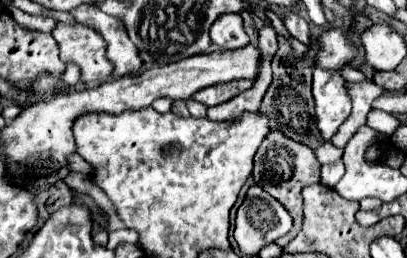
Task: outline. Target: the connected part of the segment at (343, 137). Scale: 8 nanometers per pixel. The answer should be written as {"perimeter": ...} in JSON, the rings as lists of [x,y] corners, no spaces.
{"perimeter":[[[372,80],[356,84],[350,82],[350,94],[352,94],[352,111],[350,116],[333,135],[331,143],[343,149],[348,140],[358,131],[360,126],[366,124],[367,114],[372,108],[372,100],[378,98],[384,92],[384,88],[376,86]]]}

